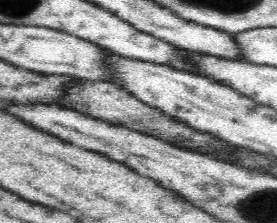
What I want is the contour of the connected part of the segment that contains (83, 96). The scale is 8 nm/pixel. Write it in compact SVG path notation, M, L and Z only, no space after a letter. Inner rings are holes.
M74 79L63 84L61 88L61 96L59 96L59 106L81 112L94 119L99 119L112 125L122 126L147 136L152 136L162 141L167 141L173 146L179 146L182 149L201 153L203 155L213 156L228 160L228 162L236 161L236 150L238 147L211 136L206 132L199 132L191 128L184 122L179 122L162 112L159 112L152 106L147 106L141 102L136 96L133 96L126 88L121 88L113 82L89 81Z

